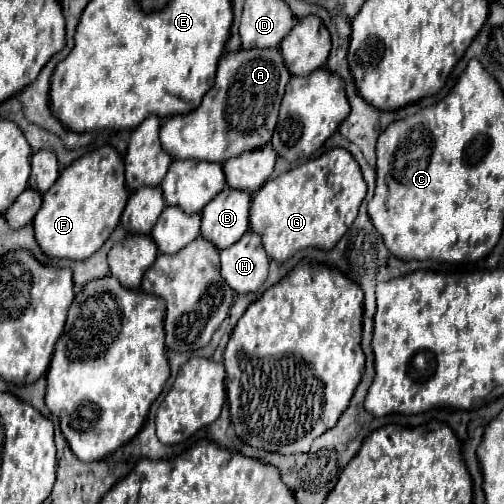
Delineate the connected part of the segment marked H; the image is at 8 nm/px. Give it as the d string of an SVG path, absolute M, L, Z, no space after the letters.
M247 231L235 245L221 251L221 275L227 281L227 285L231 285L233 291L237 293L257 291L265 283L267 267L269 267L269 257L263 249L263 237L253 231Z

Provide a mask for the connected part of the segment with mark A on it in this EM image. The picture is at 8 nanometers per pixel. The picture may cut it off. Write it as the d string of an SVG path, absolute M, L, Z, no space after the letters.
M277 47L241 49L225 53L219 61L213 89L205 101L187 115L169 117L161 127L161 145L173 159L205 159L225 163L247 149L259 149L271 141L283 89L291 79Z

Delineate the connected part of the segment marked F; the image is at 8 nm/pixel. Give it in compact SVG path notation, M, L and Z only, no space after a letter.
M103 145L65 167L55 185L43 195L43 205L33 219L35 239L49 257L87 259L115 231L127 199L123 157L111 145Z

